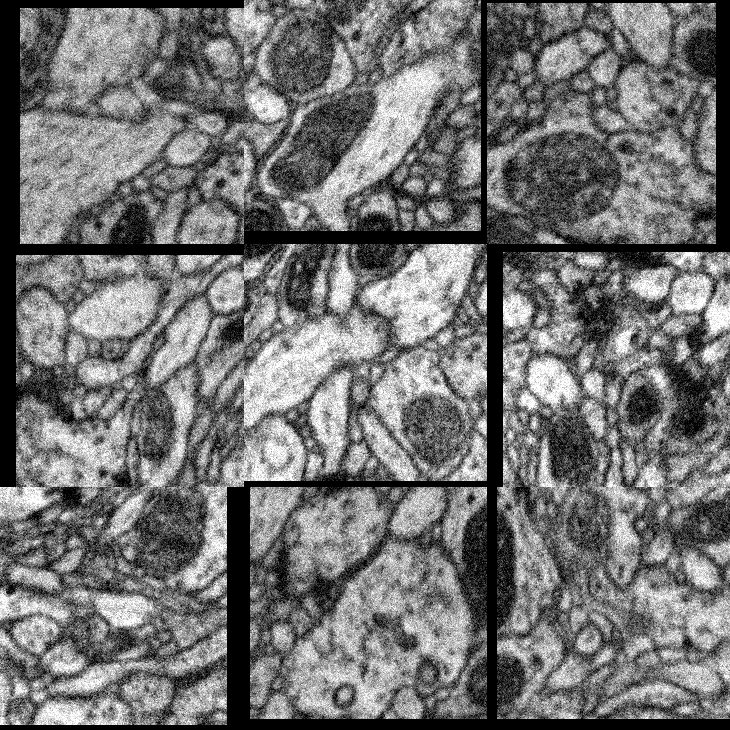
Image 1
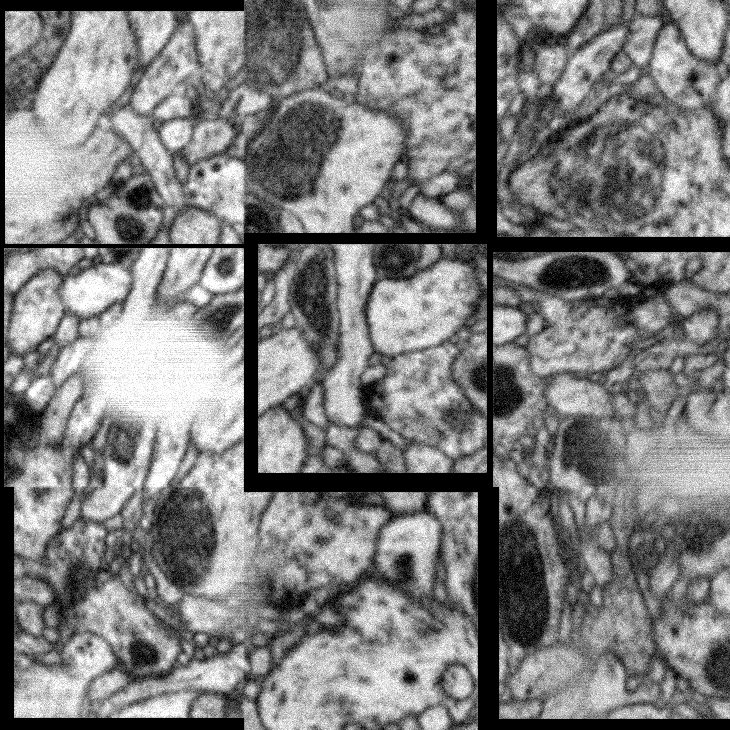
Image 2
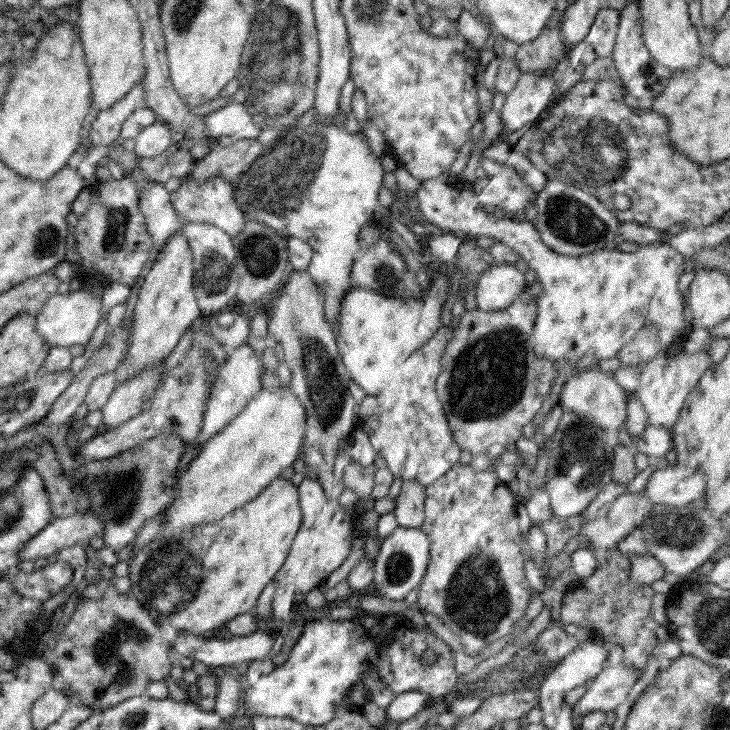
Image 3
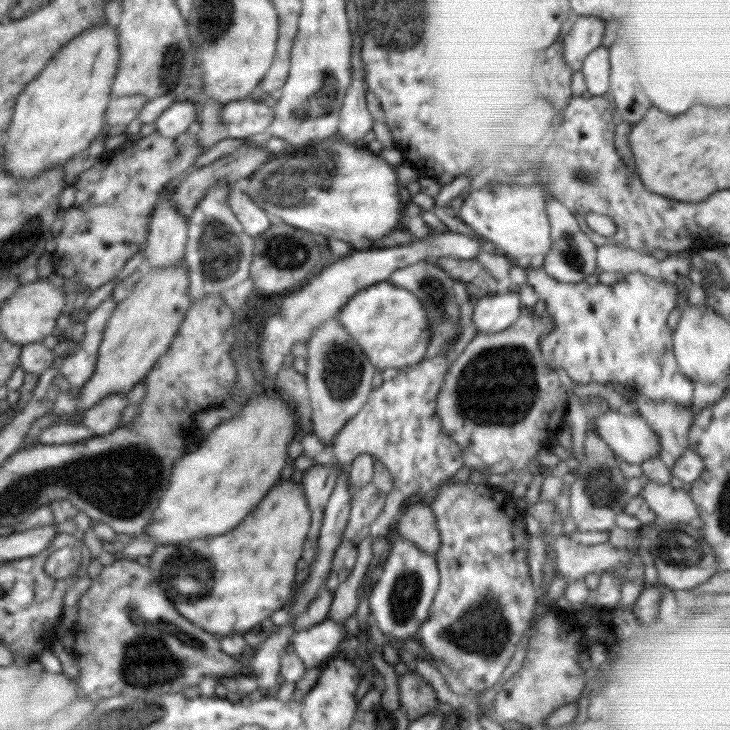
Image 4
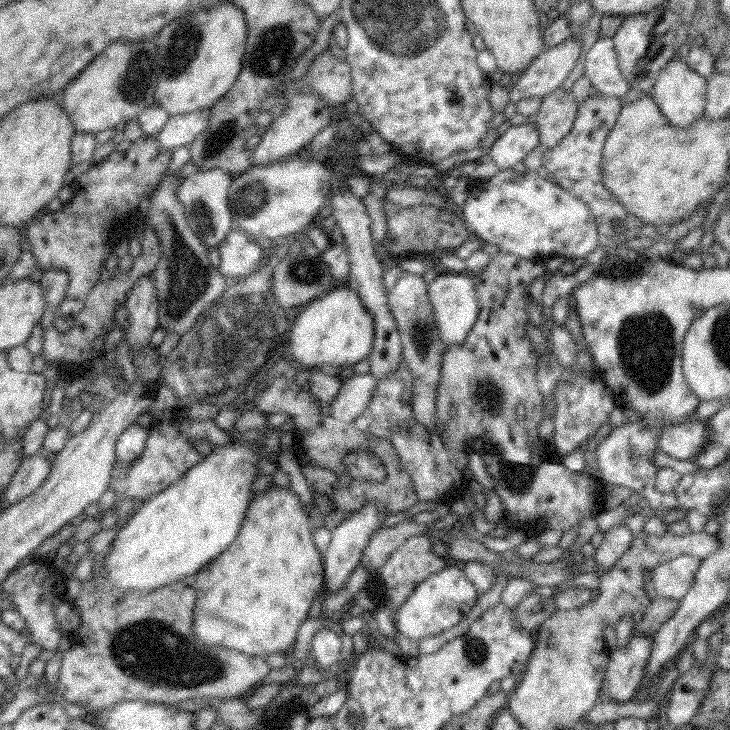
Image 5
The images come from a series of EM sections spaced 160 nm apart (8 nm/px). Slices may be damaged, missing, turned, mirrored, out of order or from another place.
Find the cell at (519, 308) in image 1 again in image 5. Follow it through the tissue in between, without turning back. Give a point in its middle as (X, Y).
(452, 294)

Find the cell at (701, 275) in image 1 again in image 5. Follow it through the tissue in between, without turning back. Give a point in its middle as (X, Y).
(720, 350)

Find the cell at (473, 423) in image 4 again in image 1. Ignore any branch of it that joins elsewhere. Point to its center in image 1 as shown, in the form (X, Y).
(475, 364)

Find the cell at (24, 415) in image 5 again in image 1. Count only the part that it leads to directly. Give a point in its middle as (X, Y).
(42, 322)

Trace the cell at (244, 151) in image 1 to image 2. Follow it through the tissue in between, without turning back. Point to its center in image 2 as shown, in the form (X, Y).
(224, 185)

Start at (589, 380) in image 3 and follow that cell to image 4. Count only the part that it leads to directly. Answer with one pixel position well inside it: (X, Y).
(631, 440)

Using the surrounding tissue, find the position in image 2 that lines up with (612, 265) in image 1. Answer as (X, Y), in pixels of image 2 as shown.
(619, 283)

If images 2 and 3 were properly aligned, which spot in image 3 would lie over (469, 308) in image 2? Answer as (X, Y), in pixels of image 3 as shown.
(465, 293)

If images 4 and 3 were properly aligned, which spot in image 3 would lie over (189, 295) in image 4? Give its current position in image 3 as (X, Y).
(194, 305)

